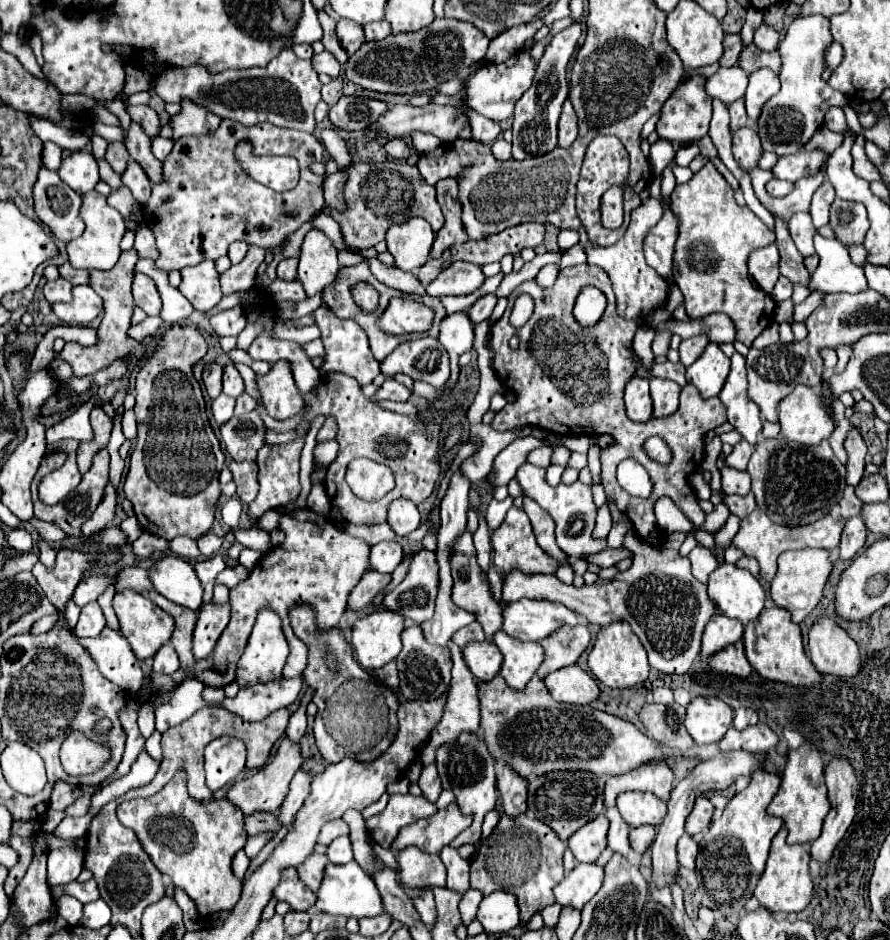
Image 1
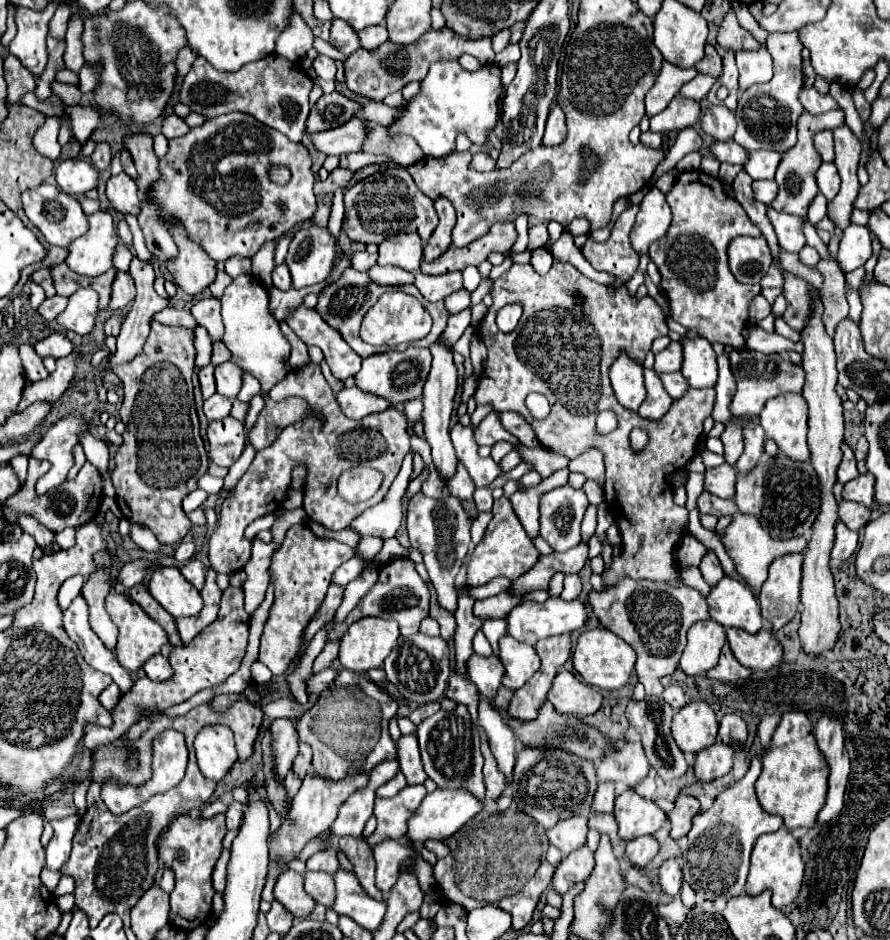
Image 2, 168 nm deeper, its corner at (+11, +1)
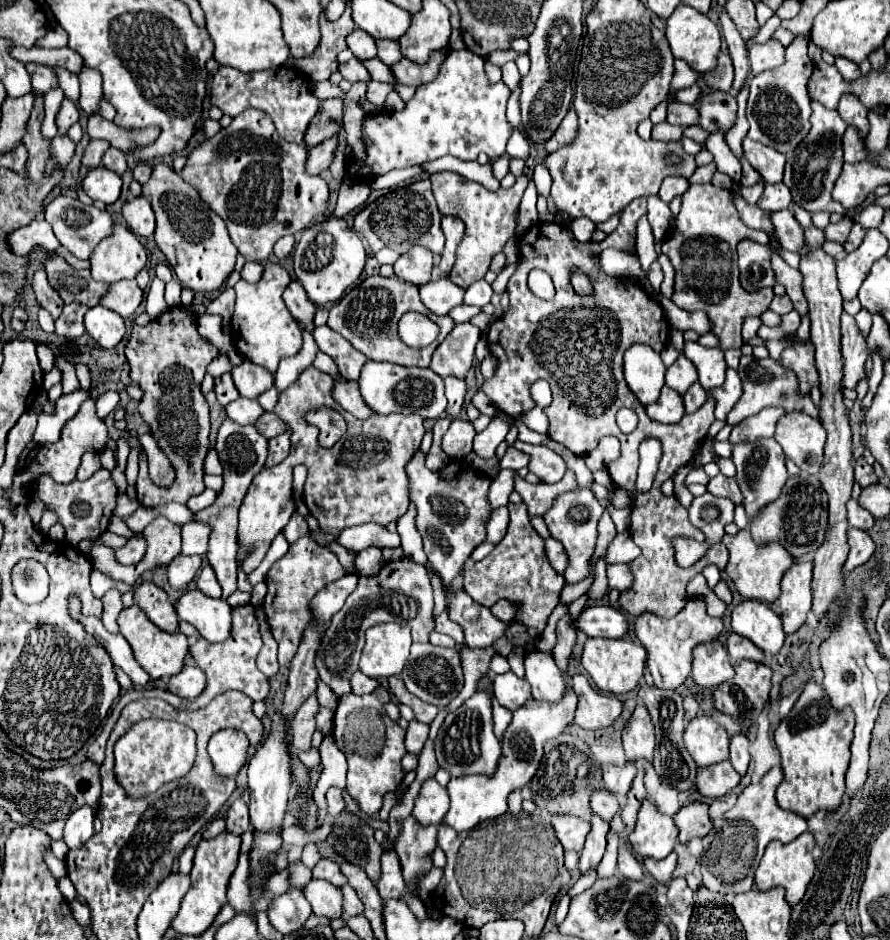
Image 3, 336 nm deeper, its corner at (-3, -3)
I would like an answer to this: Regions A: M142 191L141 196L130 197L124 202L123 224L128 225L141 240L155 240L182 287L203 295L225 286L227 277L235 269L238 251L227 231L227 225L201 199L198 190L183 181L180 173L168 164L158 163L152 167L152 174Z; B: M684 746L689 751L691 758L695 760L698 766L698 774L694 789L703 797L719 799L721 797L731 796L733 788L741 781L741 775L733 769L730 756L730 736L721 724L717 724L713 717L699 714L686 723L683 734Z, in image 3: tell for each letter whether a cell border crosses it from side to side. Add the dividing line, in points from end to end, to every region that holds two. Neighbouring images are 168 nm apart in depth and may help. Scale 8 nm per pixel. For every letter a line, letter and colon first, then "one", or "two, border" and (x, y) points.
A: two, border (141, 195), (148, 200), (153, 212), (155, 219), (153, 237)
B: two, border (728, 759), (713, 764), (698, 769)

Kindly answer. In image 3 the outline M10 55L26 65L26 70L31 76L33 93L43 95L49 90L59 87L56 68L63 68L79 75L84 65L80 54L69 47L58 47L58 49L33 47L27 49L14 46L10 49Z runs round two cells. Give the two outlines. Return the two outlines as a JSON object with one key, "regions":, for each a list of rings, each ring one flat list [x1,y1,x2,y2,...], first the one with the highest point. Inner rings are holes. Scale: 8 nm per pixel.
{"regions":[[[14,46,10,49,10,55,23,64,39,63,51,68,63,68,73,74,79,75,84,62,74,50,69,47,58,47,58,49,39,49,38,47,25,48]],[[31,62,27,63,26,70,29,71,31,76,33,93,45,95,49,90,59,87,56,69]]]}

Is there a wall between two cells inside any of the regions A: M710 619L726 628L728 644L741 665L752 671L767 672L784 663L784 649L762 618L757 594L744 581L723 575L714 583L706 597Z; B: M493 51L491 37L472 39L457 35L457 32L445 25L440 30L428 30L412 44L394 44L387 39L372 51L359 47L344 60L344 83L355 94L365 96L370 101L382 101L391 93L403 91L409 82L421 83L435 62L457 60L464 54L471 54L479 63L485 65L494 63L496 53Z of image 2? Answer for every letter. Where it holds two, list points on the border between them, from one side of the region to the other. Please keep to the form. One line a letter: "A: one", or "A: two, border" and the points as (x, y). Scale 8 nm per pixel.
A: two, border (765, 625), (754, 633), (734, 626), (726, 629)
B: one

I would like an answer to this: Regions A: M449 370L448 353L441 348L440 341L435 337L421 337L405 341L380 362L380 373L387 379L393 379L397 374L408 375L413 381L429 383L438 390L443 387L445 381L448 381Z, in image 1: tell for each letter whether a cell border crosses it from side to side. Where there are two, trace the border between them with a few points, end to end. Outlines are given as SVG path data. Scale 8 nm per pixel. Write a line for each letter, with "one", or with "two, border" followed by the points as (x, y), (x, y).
A: one

